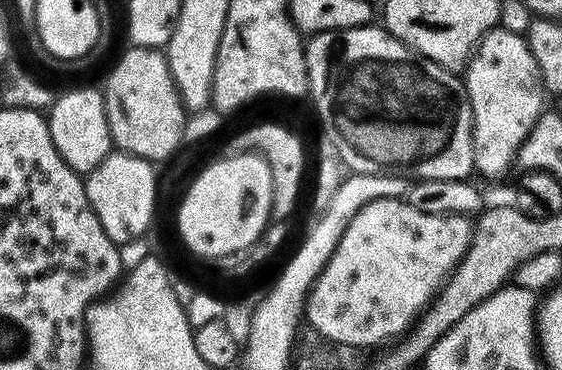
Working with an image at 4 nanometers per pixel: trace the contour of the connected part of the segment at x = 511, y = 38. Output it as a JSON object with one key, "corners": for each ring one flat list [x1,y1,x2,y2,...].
{"corners":[[501,27,483,37,464,70,474,116,474,167,486,177,502,177,518,160,520,147,544,112,544,86,527,38]]}

